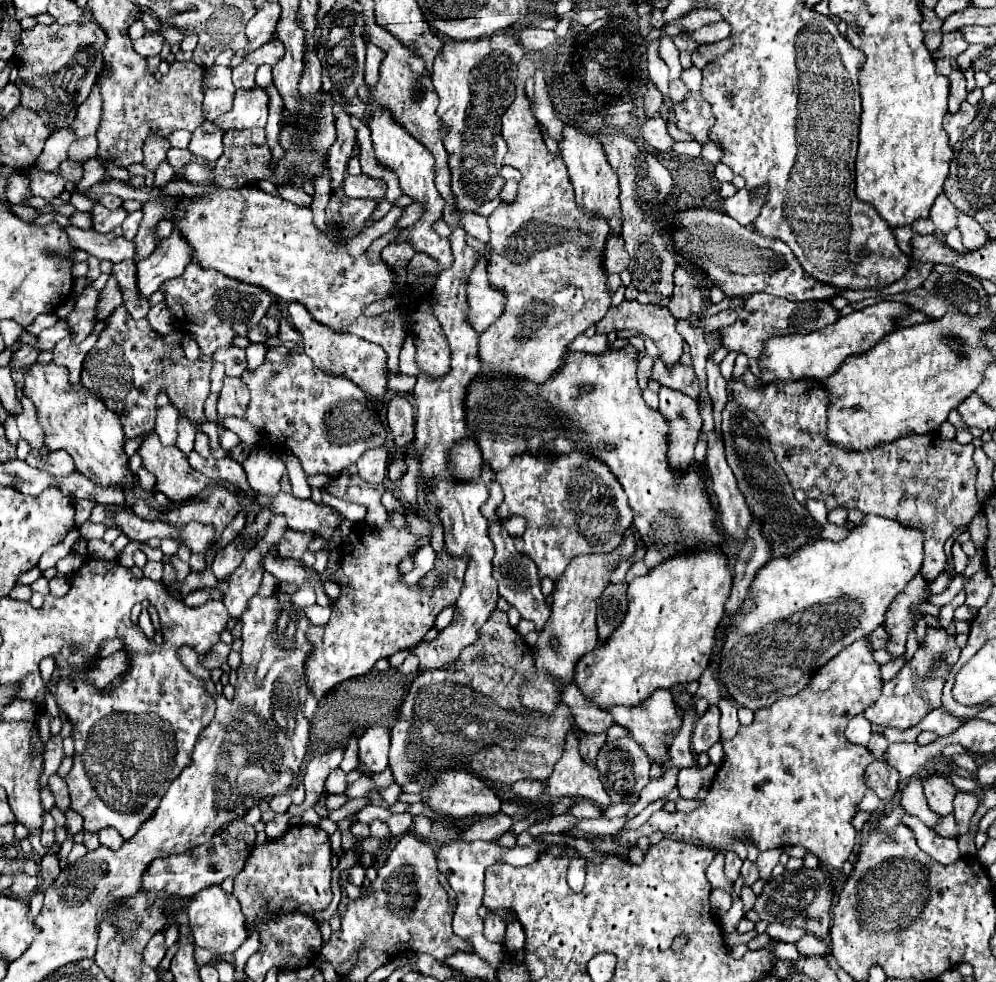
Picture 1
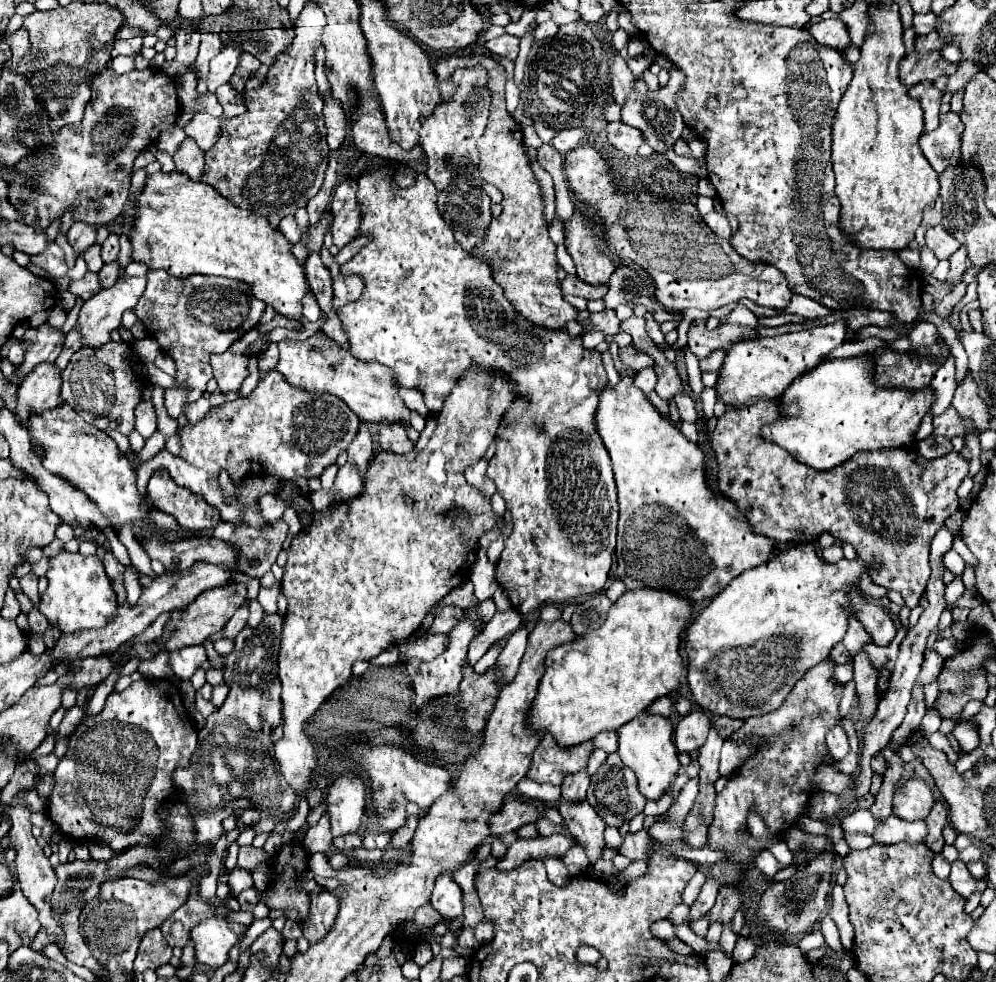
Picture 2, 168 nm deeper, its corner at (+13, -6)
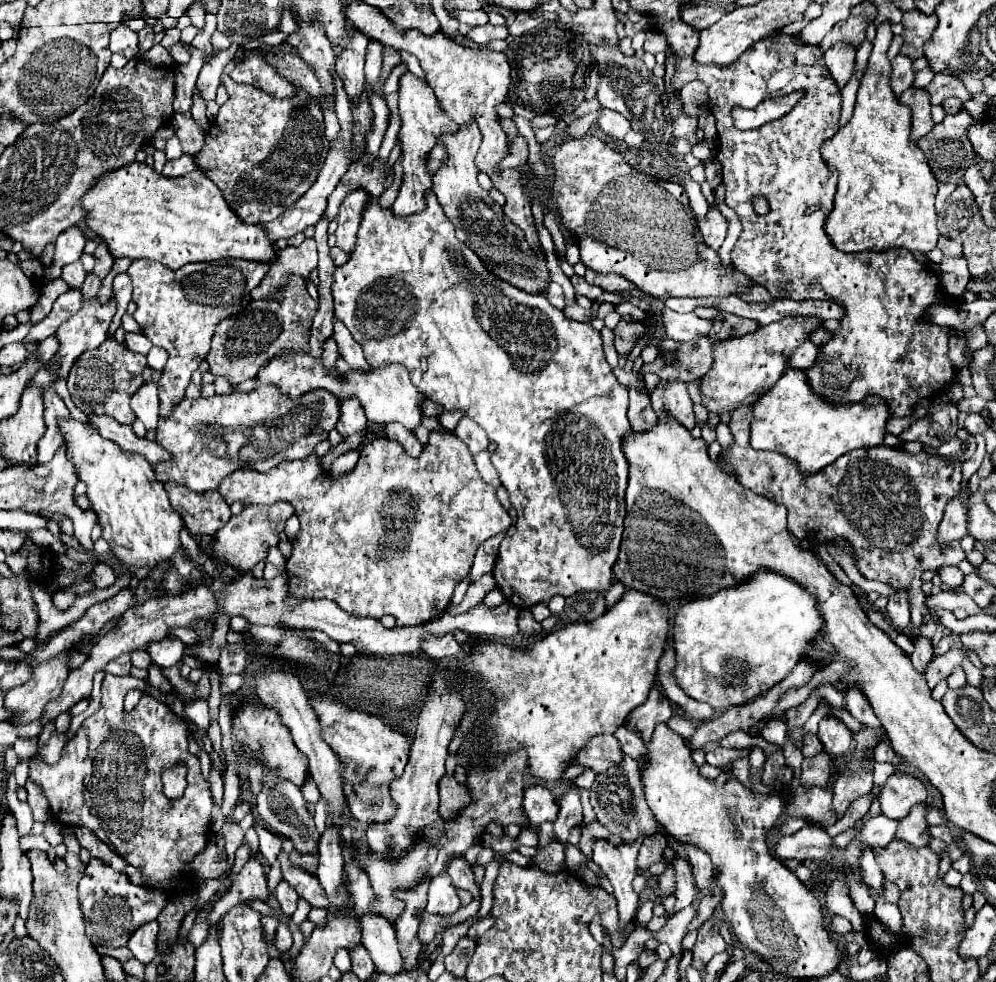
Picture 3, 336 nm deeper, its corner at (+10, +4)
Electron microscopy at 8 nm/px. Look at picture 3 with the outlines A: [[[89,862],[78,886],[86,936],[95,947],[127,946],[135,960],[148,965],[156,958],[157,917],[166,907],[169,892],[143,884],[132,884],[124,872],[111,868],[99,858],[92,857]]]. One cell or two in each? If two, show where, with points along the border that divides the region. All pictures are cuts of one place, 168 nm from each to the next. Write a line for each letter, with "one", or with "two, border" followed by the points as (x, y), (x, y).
A: two, border (156, 920), (153, 919), (141, 925), (127, 939), (127, 945)

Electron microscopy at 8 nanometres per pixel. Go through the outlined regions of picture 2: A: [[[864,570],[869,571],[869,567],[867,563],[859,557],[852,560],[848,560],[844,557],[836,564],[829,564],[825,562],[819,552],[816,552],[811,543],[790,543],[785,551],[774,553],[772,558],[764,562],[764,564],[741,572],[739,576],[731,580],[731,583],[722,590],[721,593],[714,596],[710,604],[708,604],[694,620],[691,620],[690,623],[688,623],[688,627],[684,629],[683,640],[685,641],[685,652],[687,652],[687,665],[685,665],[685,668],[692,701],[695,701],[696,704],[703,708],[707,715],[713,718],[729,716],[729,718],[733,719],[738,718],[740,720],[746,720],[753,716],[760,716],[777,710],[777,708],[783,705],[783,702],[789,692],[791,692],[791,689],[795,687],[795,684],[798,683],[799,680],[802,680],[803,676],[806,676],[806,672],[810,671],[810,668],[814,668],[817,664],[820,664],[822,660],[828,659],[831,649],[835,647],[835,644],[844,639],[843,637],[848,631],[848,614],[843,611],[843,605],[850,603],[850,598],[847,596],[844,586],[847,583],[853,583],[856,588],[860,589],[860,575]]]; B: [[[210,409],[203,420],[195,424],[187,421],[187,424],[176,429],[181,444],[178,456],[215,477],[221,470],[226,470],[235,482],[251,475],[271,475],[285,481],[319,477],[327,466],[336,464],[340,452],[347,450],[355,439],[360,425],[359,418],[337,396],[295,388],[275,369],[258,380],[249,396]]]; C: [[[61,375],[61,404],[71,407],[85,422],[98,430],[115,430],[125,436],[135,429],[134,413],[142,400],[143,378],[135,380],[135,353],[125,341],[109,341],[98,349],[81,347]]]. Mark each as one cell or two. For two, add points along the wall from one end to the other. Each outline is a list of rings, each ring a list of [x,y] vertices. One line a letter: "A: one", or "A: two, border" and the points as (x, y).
A: one
B: one
C: one

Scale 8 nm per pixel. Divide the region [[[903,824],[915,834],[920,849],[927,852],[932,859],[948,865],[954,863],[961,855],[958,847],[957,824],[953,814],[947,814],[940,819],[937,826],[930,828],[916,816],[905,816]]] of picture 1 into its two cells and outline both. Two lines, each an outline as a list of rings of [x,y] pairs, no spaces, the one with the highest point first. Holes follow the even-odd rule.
[[[947,814],[940,819],[937,826],[933,826],[933,831],[938,833],[941,837],[958,839],[957,824],[953,814]]]
[[[905,816],[903,824],[914,832],[920,849],[926,851],[929,856],[932,856],[932,859],[948,865],[954,863],[961,855],[957,839],[941,837],[916,816]]]

